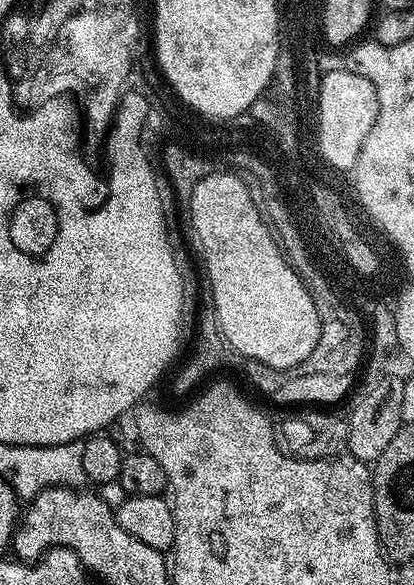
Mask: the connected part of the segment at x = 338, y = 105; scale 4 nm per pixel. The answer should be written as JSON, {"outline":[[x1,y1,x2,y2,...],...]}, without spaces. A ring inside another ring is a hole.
{"outline":[[333,74,326,78,322,95,322,141,328,158,337,166,356,165,363,140,367,140,367,132,371,132,376,115,377,97,371,80,365,82,347,74]]}

